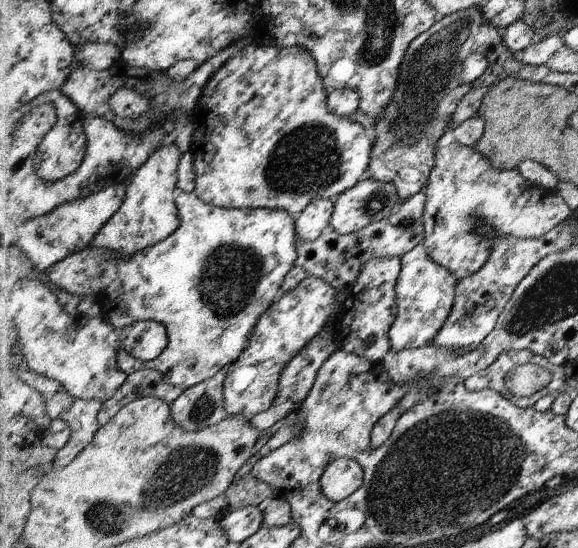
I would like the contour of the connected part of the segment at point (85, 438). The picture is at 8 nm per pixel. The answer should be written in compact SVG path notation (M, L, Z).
M26 369L25 373L23 376L25 383L32 384L33 388L39 389L48 399L48 416L52 417L52 420L64 419L72 431L70 441L60 445L54 465L55 469L68 467L95 440L96 434L101 430L99 415L105 402L98 399L74 397L65 389L63 383L41 376L34 370Z

